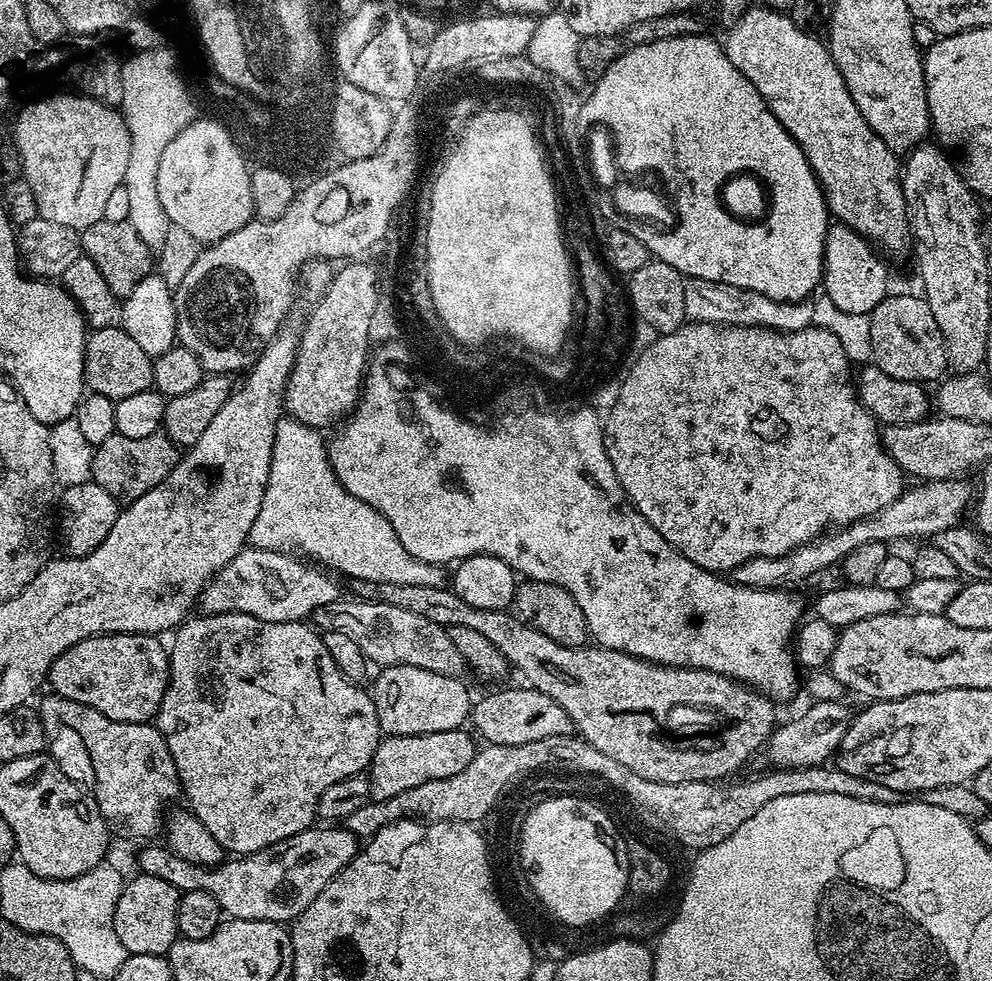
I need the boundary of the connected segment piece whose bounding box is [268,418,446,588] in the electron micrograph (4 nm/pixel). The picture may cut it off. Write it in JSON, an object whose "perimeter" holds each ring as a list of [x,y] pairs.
{"perimeter":[[[282,418],[278,422],[276,441],[272,451],[272,469],[268,475],[268,489],[272,491],[272,500],[276,500],[276,508],[280,508],[280,512],[288,512],[288,516],[292,516],[292,520],[296,520],[300,528],[308,528],[308,524],[312,524],[316,532],[324,532],[324,536],[332,536],[332,544],[336,544],[336,552],[340,552],[340,560],[331,561],[331,567],[345,571],[350,578],[374,582],[398,582],[406,586],[441,587],[446,580],[445,569],[434,564],[424,564],[413,558],[411,553],[404,548],[398,534],[394,532],[383,513],[377,508],[372,508],[357,496],[353,500],[348,500],[352,493],[349,492],[347,496],[344,496],[348,491],[347,488],[340,492],[344,484],[336,488],[336,483],[340,481],[339,477],[334,480],[328,480],[328,476],[324,476],[324,480],[296,480],[296,444],[323,444],[325,442],[325,437],[315,428],[307,428],[291,418]]]}

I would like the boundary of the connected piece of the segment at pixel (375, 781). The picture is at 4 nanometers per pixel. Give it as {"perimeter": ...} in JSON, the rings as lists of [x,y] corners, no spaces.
{"perimeter":[[[455,728],[438,734],[385,735],[366,772],[371,782],[371,799],[394,798],[394,794],[402,794],[402,790],[414,790],[414,786],[422,786],[422,782],[434,782],[434,778],[450,778],[450,774],[466,770],[478,751],[478,744],[466,733]]]}

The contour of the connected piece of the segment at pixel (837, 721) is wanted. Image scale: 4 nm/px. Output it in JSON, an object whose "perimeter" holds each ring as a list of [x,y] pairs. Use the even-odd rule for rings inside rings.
{"perimeter":[[[839,699],[810,703],[801,716],[788,720],[773,728],[766,745],[766,753],[776,768],[809,768],[815,764],[824,764],[833,759],[839,749],[846,730],[852,725],[853,709],[840,704]]]}

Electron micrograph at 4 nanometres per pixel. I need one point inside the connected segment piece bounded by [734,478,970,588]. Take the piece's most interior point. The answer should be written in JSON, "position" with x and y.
{"position":[935,505]}

